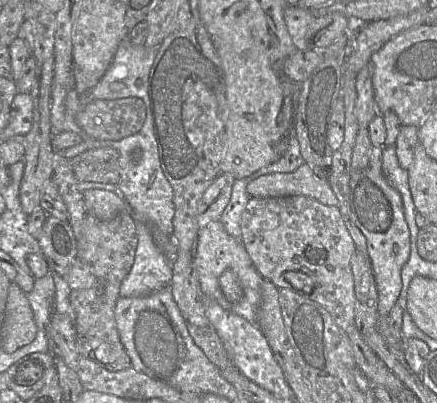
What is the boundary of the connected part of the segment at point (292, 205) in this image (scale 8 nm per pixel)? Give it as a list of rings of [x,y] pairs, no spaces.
[[[287,196],[287,197],[267,197],[267,198],[252,198],[248,201],[245,209],[241,214],[240,227],[242,232],[241,242],[248,255],[250,256],[255,268],[260,273],[262,278],[271,281],[276,287],[289,288],[296,292],[302,292],[310,299],[320,304],[332,316],[336,324],[346,332],[350,325],[355,324],[355,293],[354,279],[351,270],[351,257],[356,251],[354,242],[342,220],[339,208],[337,206],[326,206],[317,200],[305,196]]]

